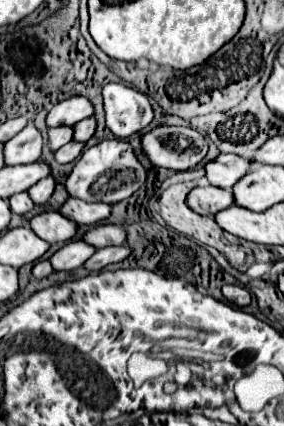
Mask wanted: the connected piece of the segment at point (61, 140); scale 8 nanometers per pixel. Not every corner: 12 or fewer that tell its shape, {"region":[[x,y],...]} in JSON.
{"region":[[72,127],[48,131],[48,143],[54,151],[72,141]]}

